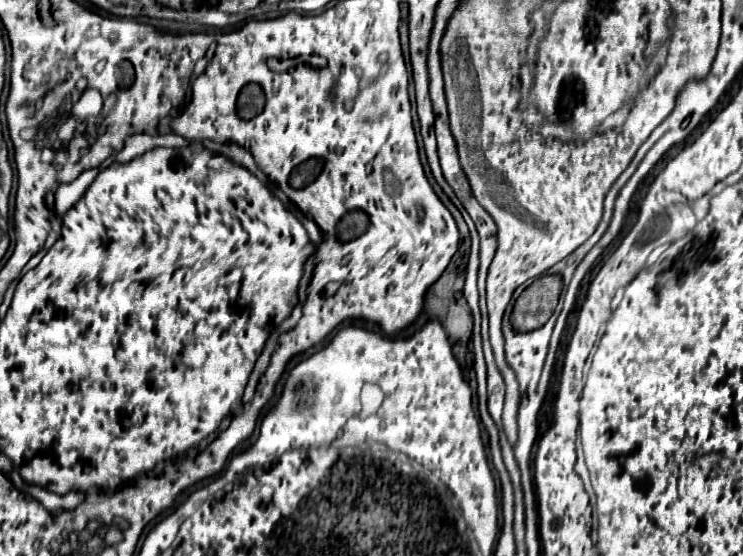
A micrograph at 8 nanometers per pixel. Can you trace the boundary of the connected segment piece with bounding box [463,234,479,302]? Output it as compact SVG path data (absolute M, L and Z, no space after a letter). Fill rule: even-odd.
M473 234L471 238L471 258L467 262L467 276L465 276L465 288L463 294L469 298L469 302L479 300L477 298L477 268L479 268L479 248L475 248L475 244L479 244L477 236Z

